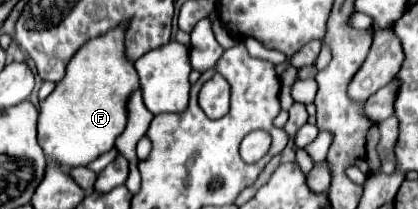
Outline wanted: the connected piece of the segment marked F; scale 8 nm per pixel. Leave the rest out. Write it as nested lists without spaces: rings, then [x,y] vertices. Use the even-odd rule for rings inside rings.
[[[121,23],[119,27],[87,41],[69,61],[67,73],[57,83],[55,91],[45,101],[41,101],[37,131],[43,153],[65,169],[89,165],[91,161],[95,161],[99,155],[109,151],[115,145],[115,139],[123,133],[127,123],[127,101],[137,89],[141,89],[139,75],[133,63],[125,57],[125,23]]]

